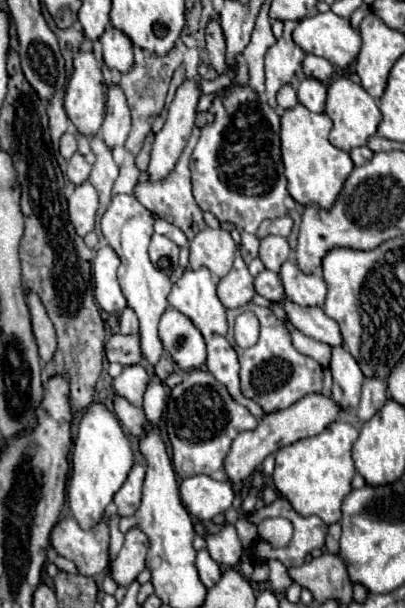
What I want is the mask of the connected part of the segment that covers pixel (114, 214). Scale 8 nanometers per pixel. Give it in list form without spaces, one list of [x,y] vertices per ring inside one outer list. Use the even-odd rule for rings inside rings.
[[[129,194],[115,196],[111,200],[111,206],[107,208],[107,212],[101,218],[103,236],[109,242],[109,246],[117,252],[117,256],[121,258],[119,284],[127,298],[127,304],[135,310],[135,314],[139,318],[143,356],[155,366],[163,354],[163,346],[157,336],[157,324],[159,324],[161,314],[167,308],[167,294],[169,294],[173,282],[169,280],[169,276],[161,274],[161,270],[157,270],[149,260],[147,246],[153,236],[153,222],[155,222],[155,216],[145,206],[141,206],[141,202],[135,196],[129,196]]]

